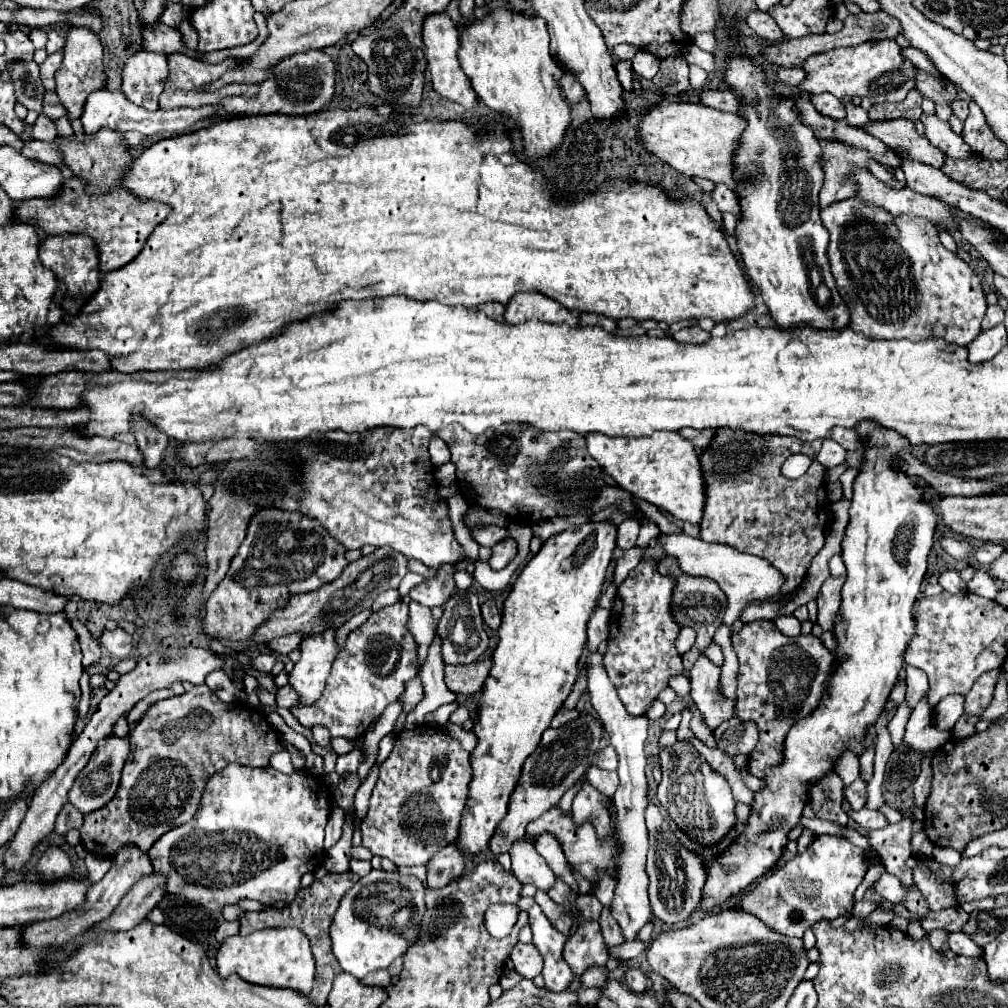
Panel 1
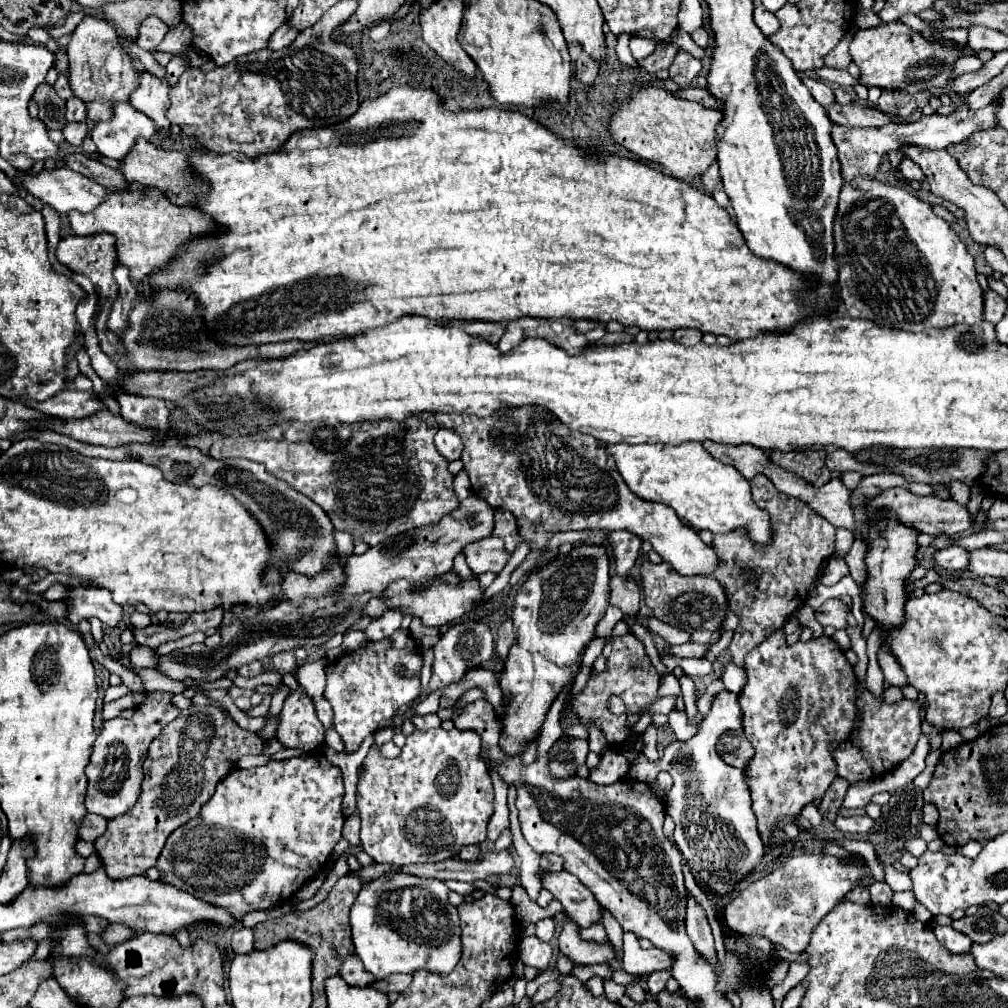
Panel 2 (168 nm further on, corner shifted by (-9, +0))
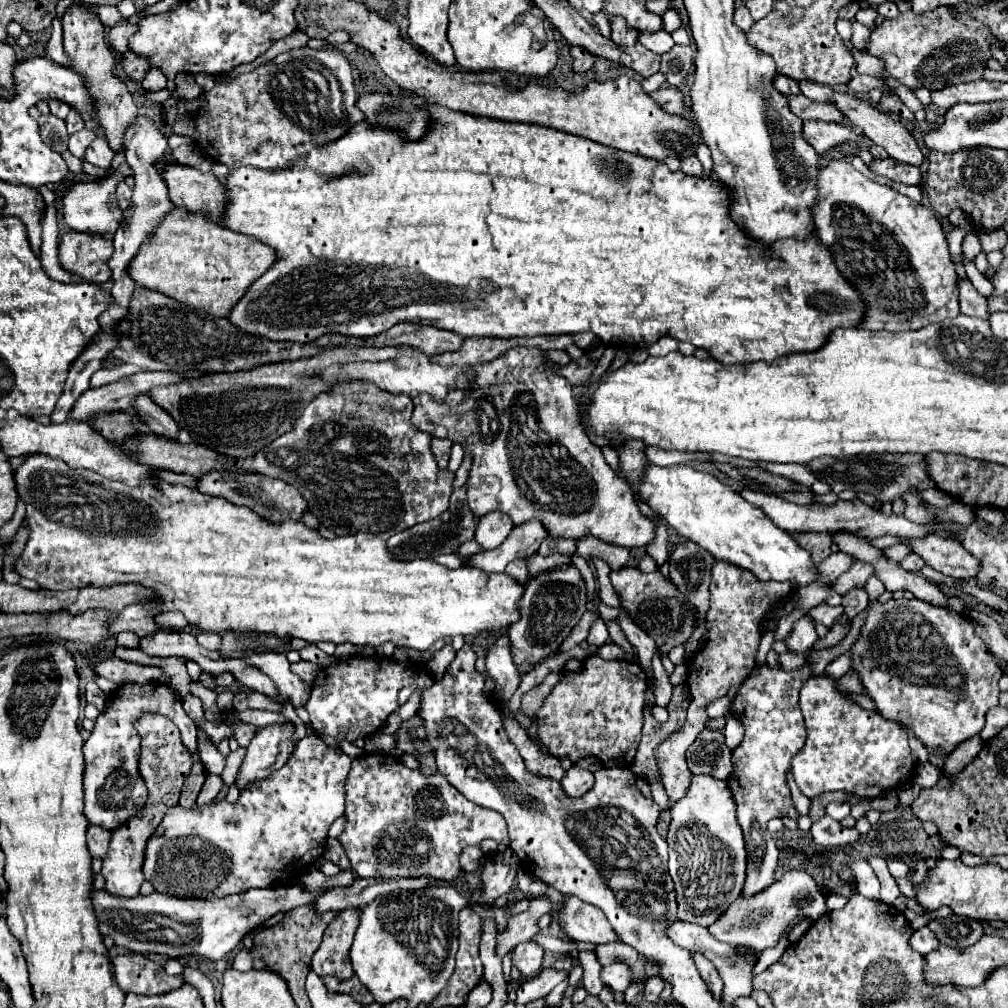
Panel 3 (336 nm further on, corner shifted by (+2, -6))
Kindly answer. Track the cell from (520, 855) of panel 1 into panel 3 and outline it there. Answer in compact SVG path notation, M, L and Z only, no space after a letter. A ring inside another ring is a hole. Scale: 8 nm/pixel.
M565 896L565 908L557 910L557 920L559 926L579 942L591 942L595 946L619 942L605 914L575 896Z

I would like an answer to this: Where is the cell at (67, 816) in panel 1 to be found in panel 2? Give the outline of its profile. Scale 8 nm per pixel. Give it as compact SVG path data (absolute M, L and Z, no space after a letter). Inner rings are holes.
M86 814L80 828L78 828L78 836L82 840L88 840L88 842L94 842L104 830L106 830L106 822L102 816L98 814Z

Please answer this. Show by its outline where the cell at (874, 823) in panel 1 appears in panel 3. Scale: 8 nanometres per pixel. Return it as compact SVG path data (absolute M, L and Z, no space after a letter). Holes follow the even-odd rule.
M823 816L811 824L811 836L819 846L845 846L855 844L861 834L855 828L843 828L837 820Z

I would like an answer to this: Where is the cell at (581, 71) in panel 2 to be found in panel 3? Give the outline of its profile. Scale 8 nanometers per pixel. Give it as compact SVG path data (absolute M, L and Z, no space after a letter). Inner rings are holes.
M571 46L569 54L573 58L573 70L579 72L579 74L587 72L595 64L595 60L597 60L591 52L587 52L585 48L577 48L577 46Z

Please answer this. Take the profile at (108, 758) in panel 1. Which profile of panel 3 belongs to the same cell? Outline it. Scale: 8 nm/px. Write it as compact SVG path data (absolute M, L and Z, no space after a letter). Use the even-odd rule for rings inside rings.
M149 682L149 684L123 684L111 696L111 704L107 710L95 720L95 728L87 738L83 752L85 752L85 816L91 824L101 826L105 830L119 828L125 820L137 816L137 812L145 806L149 798L149 790L139 774L139 736L133 726L139 714L143 712L159 712L171 718L183 736L183 744L194 755L195 763L191 773L186 778L180 795L179 804L184 808L193 808L199 790L205 782L206 771L200 759L197 747L197 728L193 720L181 706L181 698L173 694L167 684Z

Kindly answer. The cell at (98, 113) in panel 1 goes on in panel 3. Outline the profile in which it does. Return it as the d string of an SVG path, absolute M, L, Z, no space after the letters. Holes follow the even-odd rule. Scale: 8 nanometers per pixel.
M95 138L91 142L91 146L87 148L85 152L85 160L93 166L101 166L101 168L109 168L111 166L111 160L113 160L113 150L111 146L107 144L105 138Z

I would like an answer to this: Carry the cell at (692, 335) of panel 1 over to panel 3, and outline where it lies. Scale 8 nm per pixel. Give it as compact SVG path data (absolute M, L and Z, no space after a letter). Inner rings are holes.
M663 336L649 348L649 356L667 356L669 352L677 350L677 344L679 344L679 340L673 340L671 336Z

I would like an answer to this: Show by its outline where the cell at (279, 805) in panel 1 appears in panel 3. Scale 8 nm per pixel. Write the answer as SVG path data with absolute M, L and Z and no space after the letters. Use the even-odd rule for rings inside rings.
M305 736L293 756L289 758L289 762L273 772L273 776L265 778L265 780L257 780L255 784L251 784L251 788L245 788L237 800L237 804L229 804L227 800L221 802L211 802L207 806L193 806L193 808L183 808L183 806L173 806L163 822L159 824L159 828L153 832L153 836L147 840L145 846L145 860L143 860L143 876L147 882L151 882L155 886L155 890L159 894L167 894L167 896L179 896L179 898L199 898L199 900L213 900L213 898L223 898L223 896L231 896L231 894L243 894L249 888L267 888L271 886L275 880L279 880L279 872L283 872L287 866L293 866L295 870L303 870L307 868L311 862L315 862L317 858L323 856L323 848L327 842L327 832L329 826L345 812L345 776L349 774L351 768L351 758L335 748L329 748L323 739L315 736Z

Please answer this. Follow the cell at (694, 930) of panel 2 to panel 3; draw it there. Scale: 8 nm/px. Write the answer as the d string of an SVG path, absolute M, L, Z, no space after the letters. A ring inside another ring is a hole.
M693 954L693 960L695 960L695 964L697 964L697 970L699 970L699 974L701 974L703 982L707 984L707 988L709 988L711 996L713 996L715 1000L721 1000L723 980L721 980L719 972L717 972L717 970L713 968L713 964L709 964L709 960L707 960L707 958L703 958L701 954Z

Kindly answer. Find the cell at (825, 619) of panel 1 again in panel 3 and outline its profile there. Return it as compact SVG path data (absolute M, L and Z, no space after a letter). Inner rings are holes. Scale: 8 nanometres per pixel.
M803 616L801 620L797 620L793 624L793 630L785 638L787 650L793 654L803 654L803 652L811 650L815 642L817 642L817 634L815 634L815 626L813 626L813 618L809 618L809 616Z

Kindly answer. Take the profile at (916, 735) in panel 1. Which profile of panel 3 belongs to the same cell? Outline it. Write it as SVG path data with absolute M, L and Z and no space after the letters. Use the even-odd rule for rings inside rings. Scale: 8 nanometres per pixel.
M831 802L831 804L827 804L825 812L827 812L833 820L843 820L845 816L849 816L851 806L849 806L847 802Z

